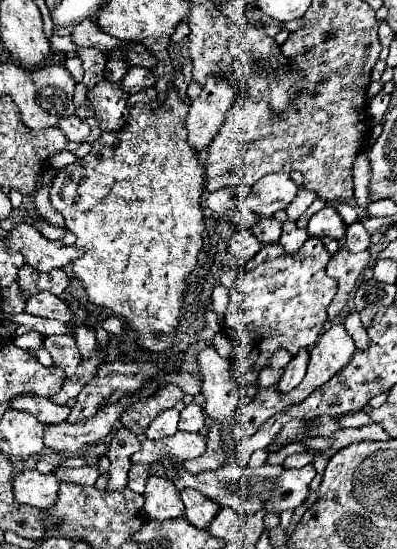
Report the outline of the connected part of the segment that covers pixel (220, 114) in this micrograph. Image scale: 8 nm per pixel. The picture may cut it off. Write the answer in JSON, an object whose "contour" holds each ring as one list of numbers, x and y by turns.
{"contour":[[209,77,201,95,191,101,187,115,189,145,199,157,205,157,209,143,217,135,219,127,225,123,229,109,237,99,237,89,231,81,223,77]]}

